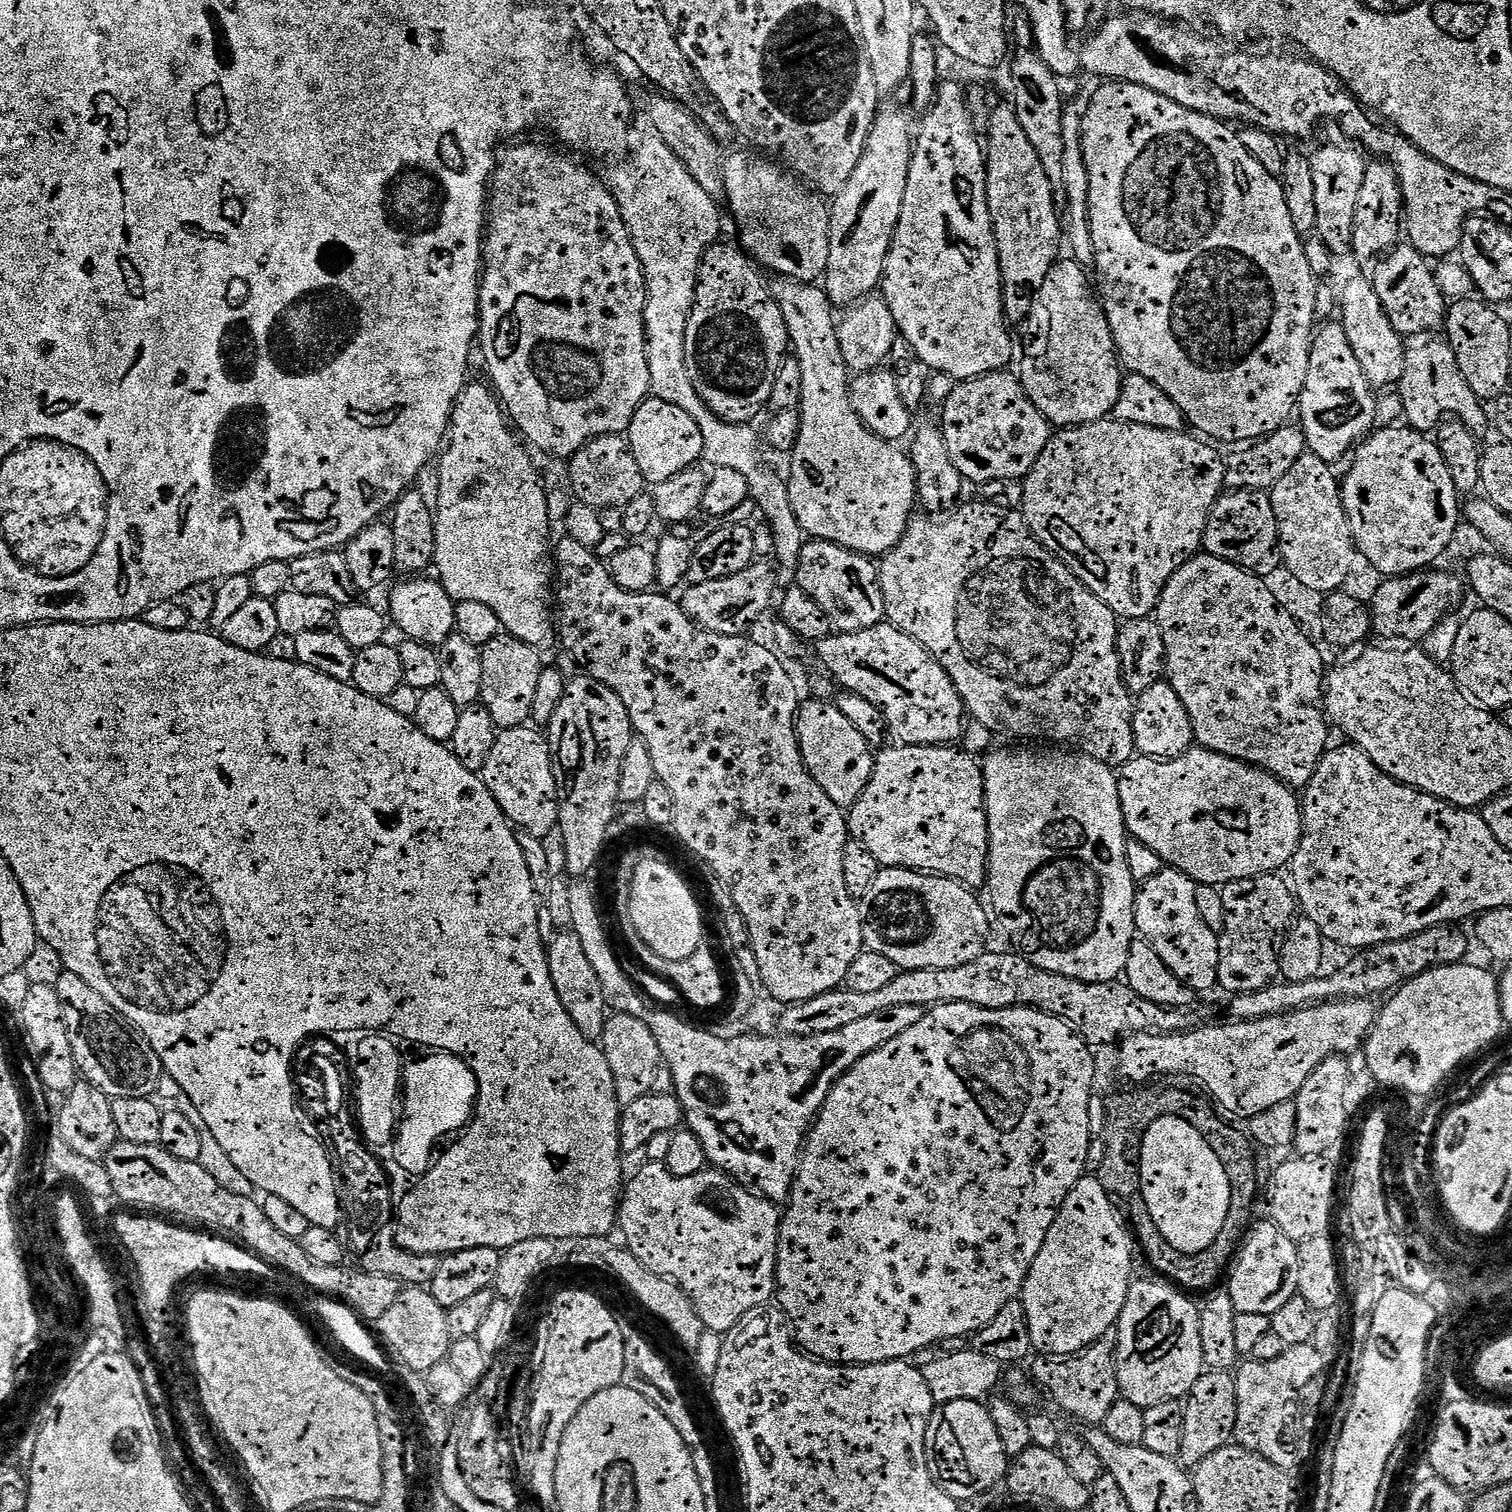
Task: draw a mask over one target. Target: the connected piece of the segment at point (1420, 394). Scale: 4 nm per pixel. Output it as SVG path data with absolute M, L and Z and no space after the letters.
M1420 333L1405 339L1405 373L1399 383L1407 427L1431 433L1445 418L1455 418L1468 428L1480 430L1484 424L1482 401L1467 384L1447 339L1439 333Z

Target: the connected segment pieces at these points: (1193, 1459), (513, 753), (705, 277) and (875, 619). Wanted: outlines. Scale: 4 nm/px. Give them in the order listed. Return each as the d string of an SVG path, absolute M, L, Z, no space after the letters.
M1228 1370L1205 1371L1204 1375L1198 1378L1198 1382L1187 1397L1184 1418L1185 1436L1182 1438L1179 1459L1185 1465L1200 1464L1218 1450L1233 1443L1236 1436L1236 1419L1238 1418L1235 1375Z
M532 726L503 729L482 773L484 785L519 831L548 838L560 823L560 789L554 767L554 749L543 731Z
M724 243L713 244L700 263L696 301L686 328L686 364L698 394L713 414L728 424L747 424L767 406L776 388L780 363L784 355L789 355L790 343L782 310L772 297L769 281L764 281L765 273L749 259L743 247Z
M809 539L800 551L800 564L796 567L794 579L803 592L810 594L810 598L814 598L814 602L818 602L822 610L826 610L833 625L844 624L844 632L861 632L863 628L873 628L875 624L885 623L886 617L880 613L882 586L877 565L860 552L843 548L841 544L829 540Z

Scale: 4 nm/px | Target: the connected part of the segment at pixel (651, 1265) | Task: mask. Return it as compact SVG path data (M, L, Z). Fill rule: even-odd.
M648 1162L645 1165L645 1168L637 1170L636 1177L632 1181L630 1181L631 1179L627 1181L618 1205L618 1226L626 1234L627 1249L642 1262L642 1265L648 1267L654 1274L672 1280L692 1299L694 1309L702 1318L707 1331L727 1334L734 1326L738 1326L738 1322L743 1316L750 1314L755 1308L765 1307L776 1295L776 1259L780 1241L781 1209L773 1201L749 1190L745 1185L737 1184L727 1172L721 1170L705 1170L690 1178L678 1178L668 1172L663 1163Z

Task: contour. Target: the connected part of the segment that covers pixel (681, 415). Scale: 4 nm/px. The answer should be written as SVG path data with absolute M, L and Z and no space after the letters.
M649 398L638 406L628 427L626 439L634 460L638 462L638 470L642 470L645 481L652 486L682 474L704 455L702 428L698 426L698 422L694 422L694 418L686 414L686 410L678 410L678 406L670 406L670 402L655 398Z

